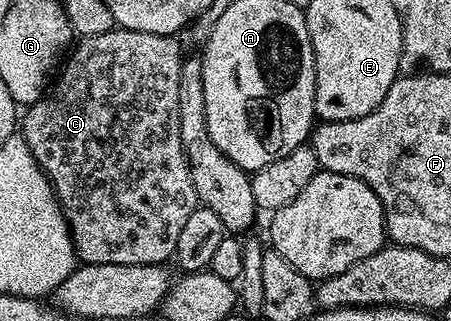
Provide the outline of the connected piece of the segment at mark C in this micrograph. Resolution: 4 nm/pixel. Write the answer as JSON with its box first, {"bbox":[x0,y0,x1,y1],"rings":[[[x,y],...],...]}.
{"bbox":[19,28,199,266],"rings":[[[120,28],[108,30],[99,36],[81,38],[78,43],[77,51],[75,51],[75,46],[72,53],[68,55],[70,58],[65,71],[63,71],[64,66],[60,71],[61,79],[59,79],[60,74],[56,79],[57,87],[55,87],[55,82],[44,98],[32,103],[26,109],[29,110],[26,114],[24,111],[23,121],[19,126],[20,133],[35,156],[37,167],[49,177],[49,182],[53,185],[53,191],[57,194],[57,202],[61,205],[61,211],[65,214],[69,231],[73,237],[73,248],[82,263],[139,264],[140,266],[159,266],[168,263],[168,258],[170,261],[177,253],[183,223],[199,205],[195,184],[191,180],[189,161],[185,158],[185,149],[179,136],[179,76],[183,61],[183,47],[176,37],[168,34],[135,32]]]}

